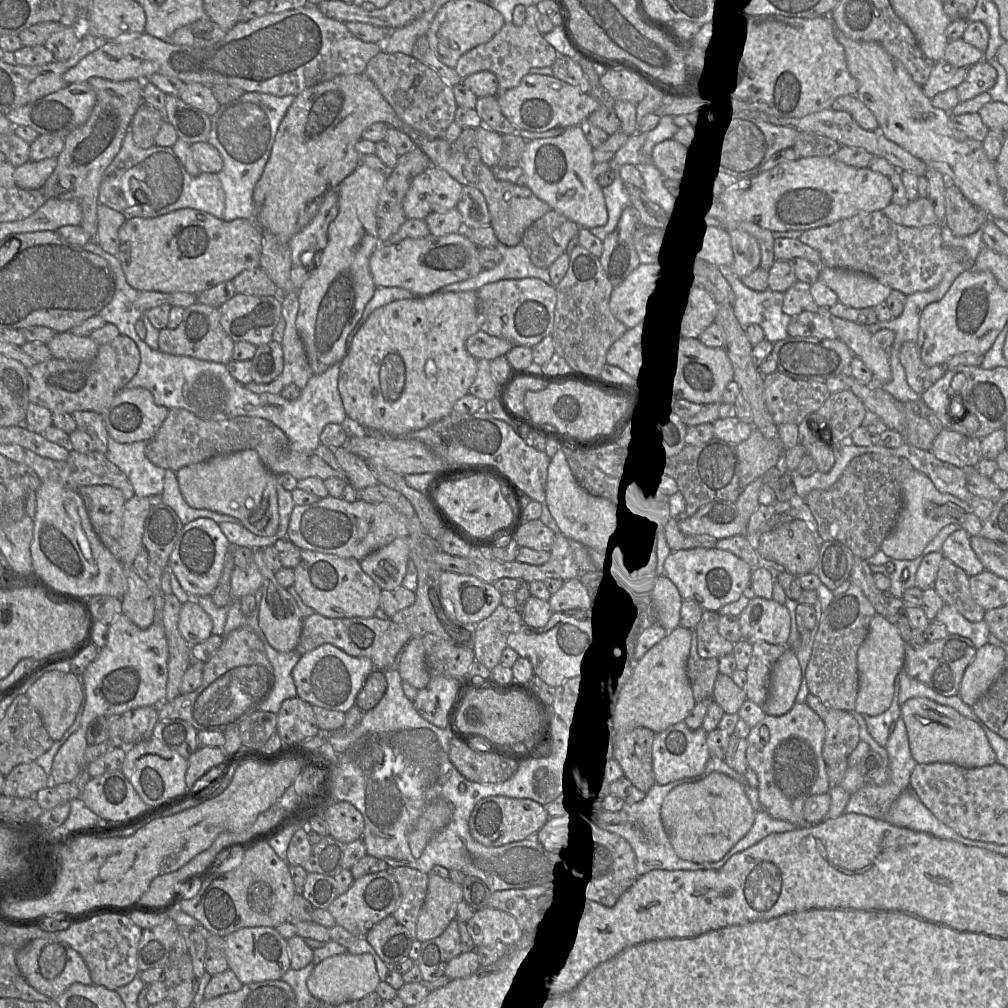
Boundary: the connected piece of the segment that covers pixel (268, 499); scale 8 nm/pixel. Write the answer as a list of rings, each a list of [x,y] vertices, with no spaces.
[[[255,450],[219,455],[201,463],[182,467],[175,473],[180,492],[190,507],[237,518],[246,529],[258,536],[269,537],[277,533],[277,476],[263,465]]]

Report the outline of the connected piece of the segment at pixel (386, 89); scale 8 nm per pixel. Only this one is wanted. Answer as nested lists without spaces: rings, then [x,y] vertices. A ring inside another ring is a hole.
[[[380,51],[367,63],[364,74],[371,79],[398,117],[430,138],[443,138],[458,108],[453,89],[431,67],[401,52]]]

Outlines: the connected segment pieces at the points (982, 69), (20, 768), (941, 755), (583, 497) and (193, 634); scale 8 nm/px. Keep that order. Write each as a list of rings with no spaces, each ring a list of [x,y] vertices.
[[[983,59],[968,68],[965,80],[956,89],[960,102],[989,91],[996,83],[997,71]]]
[[[36,761],[21,763],[5,776],[3,795],[18,798],[35,797],[36,793],[51,784],[50,776]]]
[[[924,697],[908,699],[900,705],[912,757],[917,763],[949,763],[964,768],[979,768],[996,762],[996,753],[985,731],[975,721],[949,706]]]
[[[561,447],[550,459],[545,503],[563,535],[591,550],[617,557],[617,545],[614,541],[614,529],[618,522],[617,510],[606,500],[589,494],[580,486]]]
[[[188,595],[188,602],[181,604],[178,630],[191,646],[207,640],[212,635],[212,620],[198,604],[198,597]]]

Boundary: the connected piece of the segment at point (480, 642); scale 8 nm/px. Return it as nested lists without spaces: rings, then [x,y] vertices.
[[[500,604],[490,616],[476,624],[475,660],[492,671],[500,664],[501,654],[508,646],[507,636],[517,632],[523,624],[522,615],[516,609]]]

